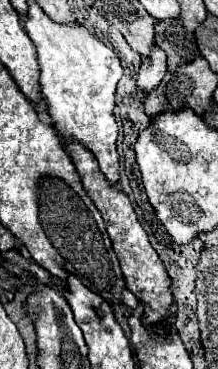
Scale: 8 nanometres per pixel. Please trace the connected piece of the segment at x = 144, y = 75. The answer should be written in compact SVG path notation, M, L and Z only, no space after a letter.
M154 46L150 56L142 58L140 72L136 76L136 84L138 84L138 88L150 92L162 82L164 74L166 74L166 54L162 48Z

